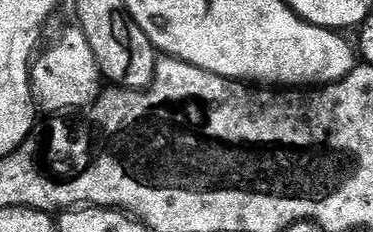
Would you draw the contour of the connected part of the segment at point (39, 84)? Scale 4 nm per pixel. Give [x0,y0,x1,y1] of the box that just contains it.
[30,24,101,114]

